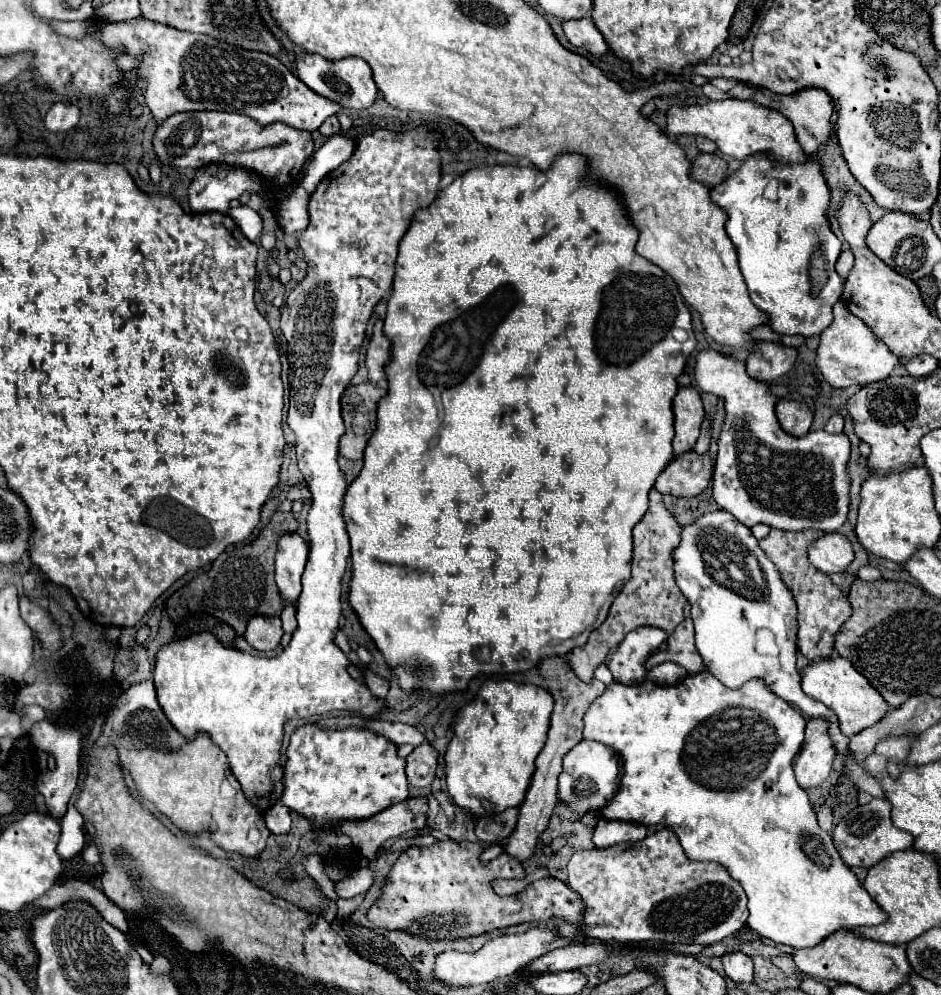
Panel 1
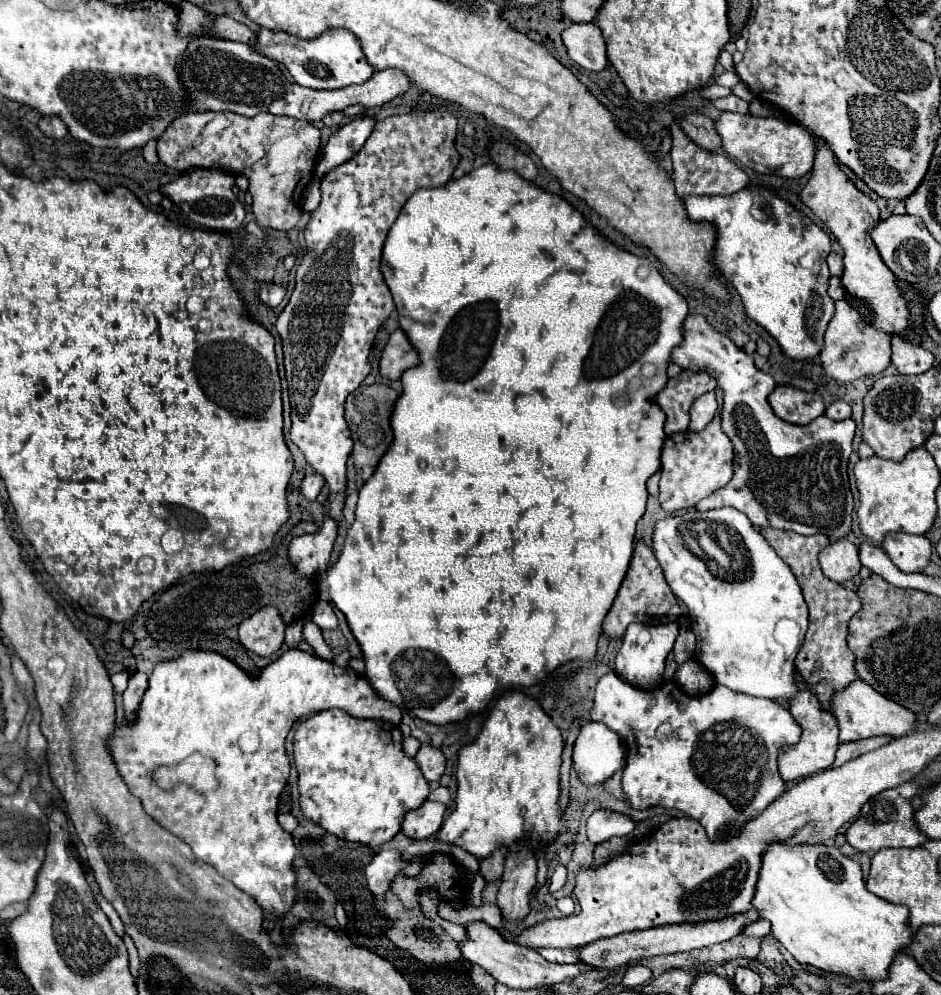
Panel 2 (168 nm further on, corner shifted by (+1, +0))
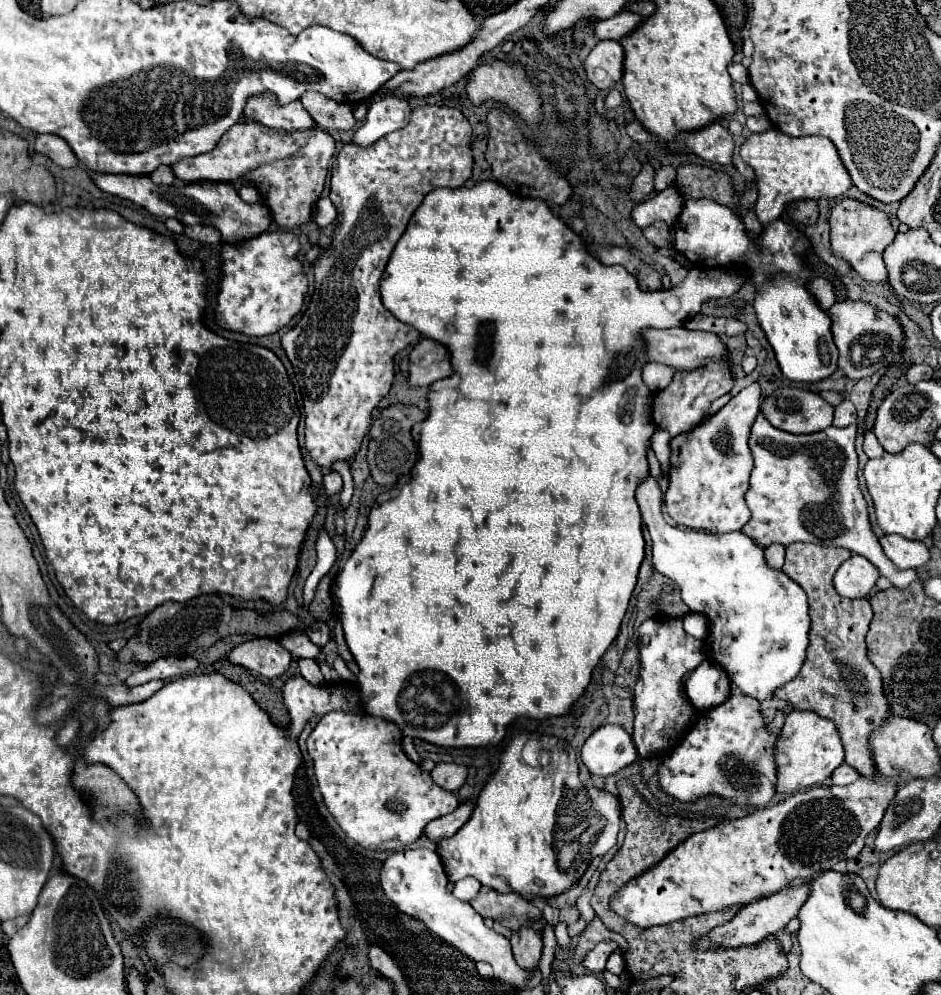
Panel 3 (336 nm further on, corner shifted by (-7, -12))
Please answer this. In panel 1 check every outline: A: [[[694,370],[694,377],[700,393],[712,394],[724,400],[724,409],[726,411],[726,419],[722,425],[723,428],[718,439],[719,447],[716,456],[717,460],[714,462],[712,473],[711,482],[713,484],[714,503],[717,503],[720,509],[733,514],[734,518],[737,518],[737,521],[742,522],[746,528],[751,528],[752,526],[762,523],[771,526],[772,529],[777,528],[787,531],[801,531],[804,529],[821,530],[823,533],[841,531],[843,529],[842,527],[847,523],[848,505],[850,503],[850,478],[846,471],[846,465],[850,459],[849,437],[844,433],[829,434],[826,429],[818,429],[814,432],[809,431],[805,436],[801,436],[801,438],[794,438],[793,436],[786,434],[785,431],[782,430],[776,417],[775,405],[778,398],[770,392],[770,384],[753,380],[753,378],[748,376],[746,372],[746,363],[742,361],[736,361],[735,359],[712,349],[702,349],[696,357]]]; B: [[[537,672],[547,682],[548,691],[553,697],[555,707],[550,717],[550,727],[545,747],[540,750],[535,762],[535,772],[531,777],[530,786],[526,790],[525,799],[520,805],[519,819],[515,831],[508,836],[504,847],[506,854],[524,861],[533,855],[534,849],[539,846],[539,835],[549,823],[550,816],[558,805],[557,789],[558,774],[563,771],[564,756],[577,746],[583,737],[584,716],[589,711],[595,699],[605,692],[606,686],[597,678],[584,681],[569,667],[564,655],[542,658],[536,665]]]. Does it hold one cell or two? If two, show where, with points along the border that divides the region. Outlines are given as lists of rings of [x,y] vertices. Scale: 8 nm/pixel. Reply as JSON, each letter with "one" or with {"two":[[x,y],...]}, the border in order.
{"A":"one","B":"one"}

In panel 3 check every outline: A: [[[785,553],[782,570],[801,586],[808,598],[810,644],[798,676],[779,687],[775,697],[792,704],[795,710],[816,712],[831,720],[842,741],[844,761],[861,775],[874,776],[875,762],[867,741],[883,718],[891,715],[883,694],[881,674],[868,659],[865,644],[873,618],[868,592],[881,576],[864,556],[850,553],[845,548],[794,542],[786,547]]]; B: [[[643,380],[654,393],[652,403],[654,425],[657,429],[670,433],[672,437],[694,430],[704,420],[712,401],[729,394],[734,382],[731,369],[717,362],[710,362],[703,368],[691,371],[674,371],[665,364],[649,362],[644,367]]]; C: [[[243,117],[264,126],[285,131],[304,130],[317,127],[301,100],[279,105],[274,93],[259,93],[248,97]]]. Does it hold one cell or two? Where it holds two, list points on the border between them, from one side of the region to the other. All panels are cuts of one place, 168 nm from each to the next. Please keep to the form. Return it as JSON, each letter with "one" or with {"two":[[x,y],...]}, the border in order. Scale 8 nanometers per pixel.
{"A":{"two":[[853,554],[833,573],[833,587],[844,597],[867,598]]},"B":{"two":[[675,371],[669,383],[654,393]]},"C":"one"}

